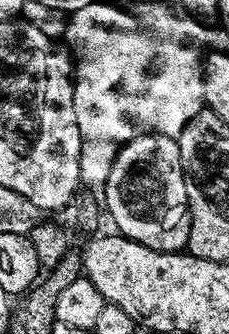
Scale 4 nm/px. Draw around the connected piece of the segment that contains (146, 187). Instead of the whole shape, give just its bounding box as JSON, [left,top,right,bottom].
[101,135,191,252]

